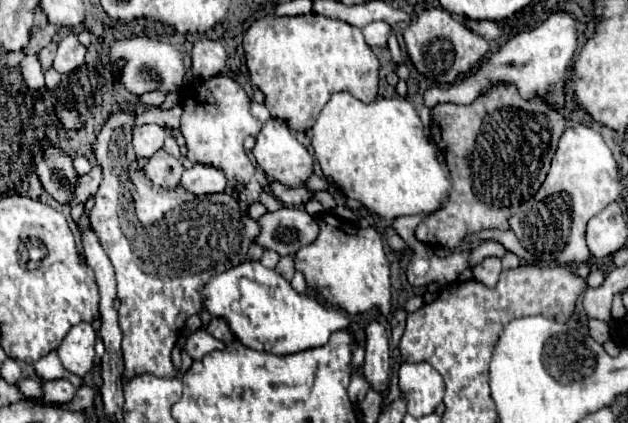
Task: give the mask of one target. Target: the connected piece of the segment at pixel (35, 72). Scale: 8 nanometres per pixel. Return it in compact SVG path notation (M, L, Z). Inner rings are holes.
M26 56L21 62L21 75L28 87L46 93L46 85L37 56Z

